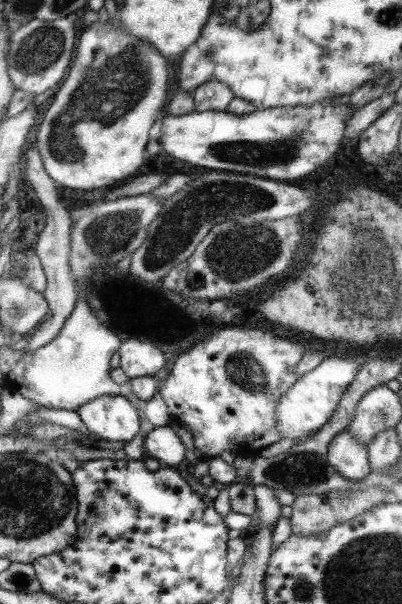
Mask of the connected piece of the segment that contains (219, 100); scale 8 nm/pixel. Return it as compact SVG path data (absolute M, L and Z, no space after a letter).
M216 80L204 82L195 87L190 94L193 97L194 112L225 111L228 102L233 98L229 87Z

